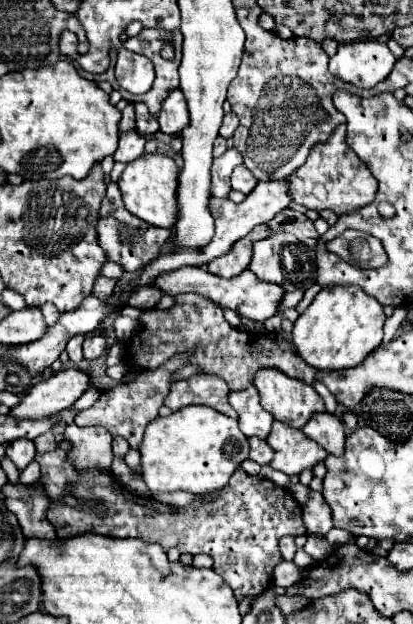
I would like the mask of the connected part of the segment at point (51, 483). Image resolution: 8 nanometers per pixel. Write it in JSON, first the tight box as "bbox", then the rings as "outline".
{"bbox":[35,439,307,597],"outline":[[[63,439],[55,451],[37,453],[35,461],[41,465],[41,483],[53,499],[59,499],[65,483],[79,483],[81,493],[97,493],[105,505],[107,515],[99,517],[95,513],[79,511],[63,503],[53,503],[47,511],[47,521],[55,527],[57,537],[71,537],[79,533],[103,533],[109,537],[137,537],[145,543],[159,543],[165,551],[177,547],[181,553],[189,555],[209,555],[213,557],[213,571],[223,577],[223,581],[233,589],[235,597],[255,597],[263,593],[271,579],[273,569],[281,563],[277,551],[279,539],[285,535],[307,535],[307,529],[301,519],[301,505],[295,497],[263,477],[251,477],[241,467],[233,473],[231,483],[227,483],[217,499],[211,495],[199,495],[187,507],[171,507],[155,501],[153,497],[141,497],[127,491],[111,471],[91,469],[85,473],[85,479],[79,481],[75,465],[69,461],[71,443]]]}

